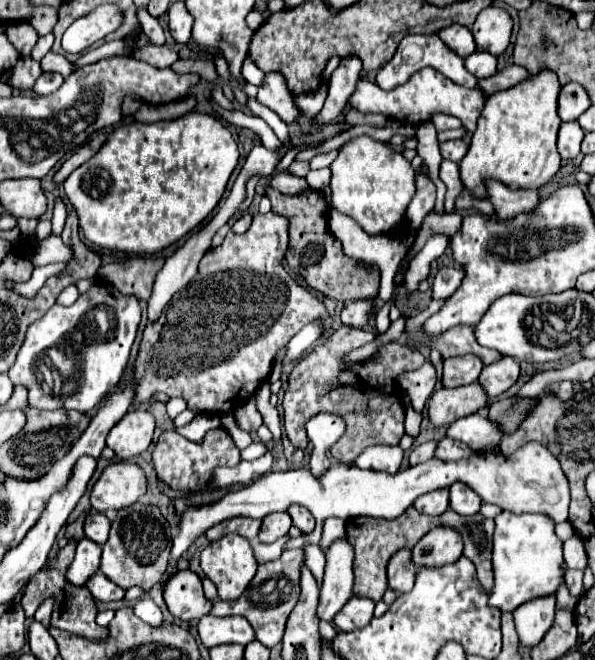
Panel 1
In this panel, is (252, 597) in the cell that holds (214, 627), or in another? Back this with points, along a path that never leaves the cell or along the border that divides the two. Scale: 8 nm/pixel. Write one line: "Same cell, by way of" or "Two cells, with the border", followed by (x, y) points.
Two cells, with the border (210, 613), (218, 617), (227, 617), (234, 615), (244, 616), (249, 621), (249, 624), (251, 624), (251, 626), (253, 627), (256, 639)

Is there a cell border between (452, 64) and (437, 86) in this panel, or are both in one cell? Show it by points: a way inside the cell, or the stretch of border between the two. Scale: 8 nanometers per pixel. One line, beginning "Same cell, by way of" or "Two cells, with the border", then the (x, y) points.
Two cells, with the border (383, 88), (386, 91), (394, 90), (406, 84), (415, 72), (426, 67), (437, 70), (445, 78), (455, 82), (456, 85), (470, 89), (479, 88)

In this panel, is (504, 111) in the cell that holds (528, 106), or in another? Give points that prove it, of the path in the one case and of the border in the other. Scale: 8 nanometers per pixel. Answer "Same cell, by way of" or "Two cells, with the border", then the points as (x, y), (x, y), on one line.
Same cell, by way of (516, 109)

